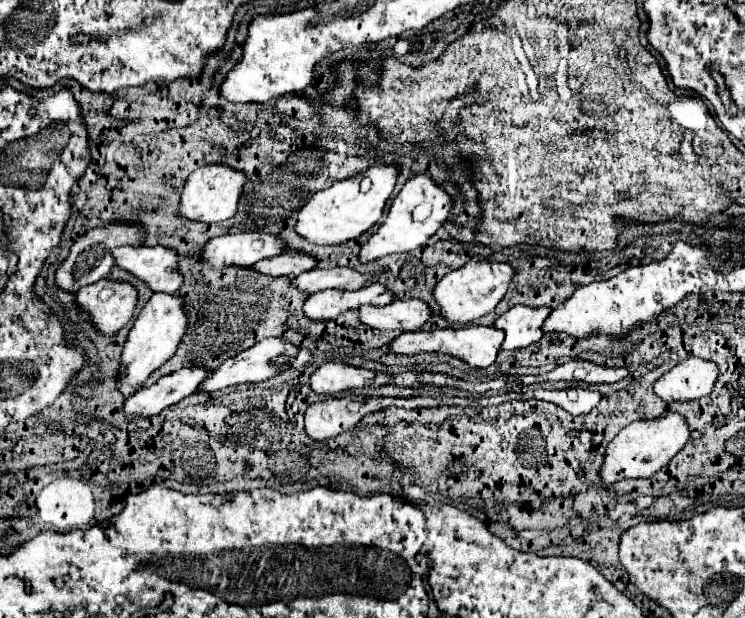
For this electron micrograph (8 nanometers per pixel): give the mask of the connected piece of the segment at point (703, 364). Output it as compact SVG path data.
M689 358L685 362L679 362L667 374L659 376L653 384L653 390L663 402L697 400L711 394L717 374L719 370L715 362Z

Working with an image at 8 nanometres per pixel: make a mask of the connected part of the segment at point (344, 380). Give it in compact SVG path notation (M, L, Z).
M325 362L309 378L311 390L315 394L337 394L343 390L355 390L363 386L385 386L393 384L397 376L387 376L379 372L369 372L363 368L353 368L349 364Z

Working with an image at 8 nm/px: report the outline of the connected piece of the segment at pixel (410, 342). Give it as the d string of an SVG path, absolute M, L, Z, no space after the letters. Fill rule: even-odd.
M465 326L457 330L447 328L447 330L431 330L431 332L425 332L425 330L403 332L387 346L387 350L397 356L413 356L421 352L443 352L463 360L473 368L487 368L495 362L501 344L503 344L503 330L495 330L493 326Z

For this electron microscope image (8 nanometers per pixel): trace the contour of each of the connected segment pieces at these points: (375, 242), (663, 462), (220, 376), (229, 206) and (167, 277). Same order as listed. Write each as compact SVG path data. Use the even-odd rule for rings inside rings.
M423 174L411 176L405 182L405 186L401 188L401 192L395 196L395 200L389 208L387 220L381 222L379 230L373 232L369 236L369 240L361 244L359 260L373 262L373 260L387 256L387 254L409 252L409 250L423 246L433 236L433 232L437 232L443 226L443 222L449 216L451 204L453 204L453 200L447 196L447 192L441 186L437 186L435 182L431 182L429 176L423 176Z
M667 414L657 420L633 422L609 442L603 464L599 468L599 476L605 484L615 484L625 478L649 478L657 470L667 466L667 462L687 444L687 438L689 428L679 414Z
M277 338L261 340L255 346L251 346L249 350L243 350L237 356L227 358L215 372L209 374L209 378L205 378L199 384L197 392L209 394L209 392L225 390L229 386L237 386L237 384L245 384L245 382L249 382L249 384L263 382L285 370L279 366L271 366L269 360L279 354L295 356L295 350L299 350L299 346L295 346L291 342L279 342Z
M211 164L195 170L185 182L185 188L179 200L179 216L195 222L207 222L207 224L233 218L239 204L239 192L245 182L247 178L243 172L237 172L223 164Z
M121 246L111 250L115 266L127 270L135 278L147 284L151 292L175 294L181 286L179 272L175 270L177 254L173 250L165 250L163 246Z

